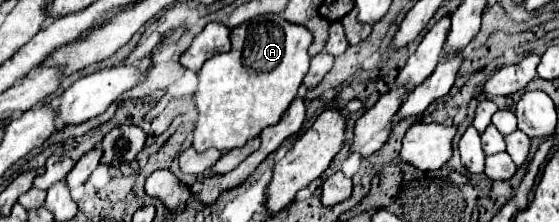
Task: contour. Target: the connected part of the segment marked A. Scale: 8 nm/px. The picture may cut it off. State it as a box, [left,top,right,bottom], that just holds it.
[193,16,311,152]

